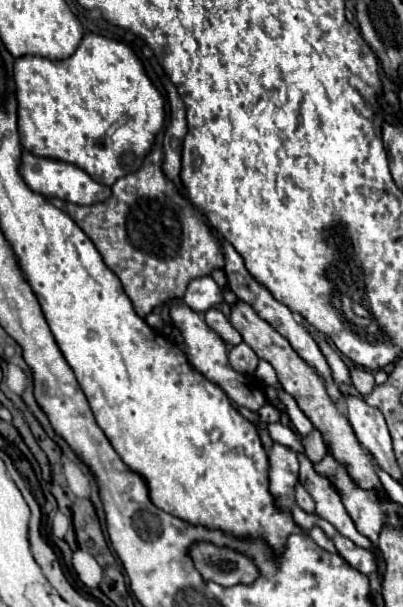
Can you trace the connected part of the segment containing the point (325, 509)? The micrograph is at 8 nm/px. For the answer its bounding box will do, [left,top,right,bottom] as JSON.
[296,453,376,555]

